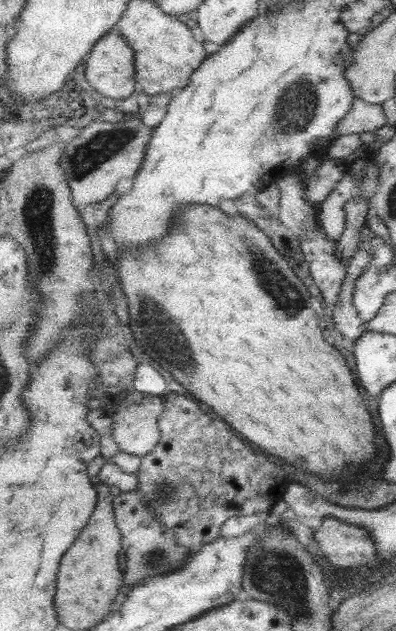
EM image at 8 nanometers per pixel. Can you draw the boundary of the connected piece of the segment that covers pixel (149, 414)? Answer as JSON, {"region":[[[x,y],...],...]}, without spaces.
{"region":[[[130,394],[110,413],[113,434],[122,451],[146,457],[161,441],[159,420],[165,410],[164,399],[150,394]]]}

